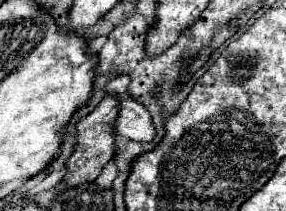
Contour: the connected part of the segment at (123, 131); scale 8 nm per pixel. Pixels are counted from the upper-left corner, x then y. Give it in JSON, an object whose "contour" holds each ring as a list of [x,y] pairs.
{"contour":[[[130,97],[120,99],[118,103],[118,117],[114,121],[114,131],[116,135],[124,135],[134,141],[152,141],[154,137],[150,113]]]}

